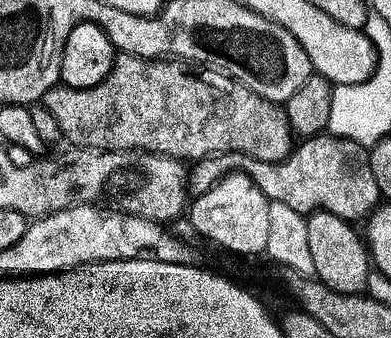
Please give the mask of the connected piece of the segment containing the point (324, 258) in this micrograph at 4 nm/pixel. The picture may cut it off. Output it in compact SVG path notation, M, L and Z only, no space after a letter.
M320 210L307 218L307 228L309 230L309 248L313 255L313 265L316 266L317 272L315 278L323 282L333 292L345 295L362 295L368 289L368 282L373 273L373 263L368 251L366 241L361 237L352 223L341 220L329 212Z

